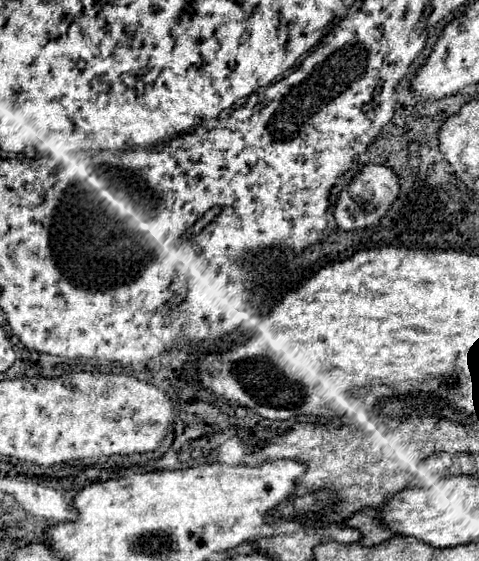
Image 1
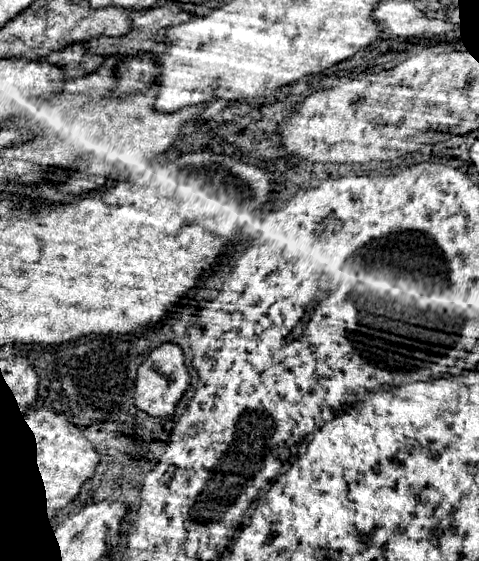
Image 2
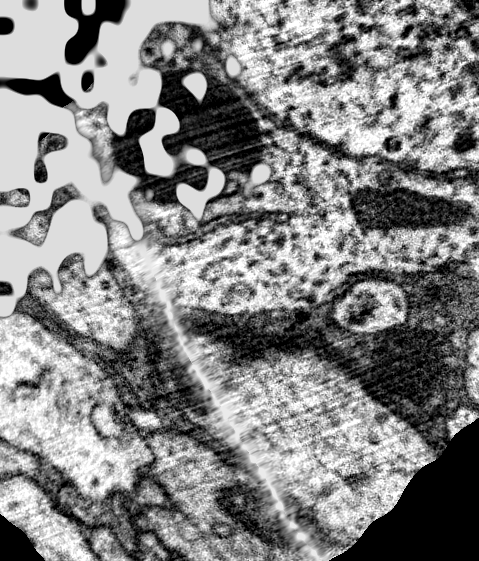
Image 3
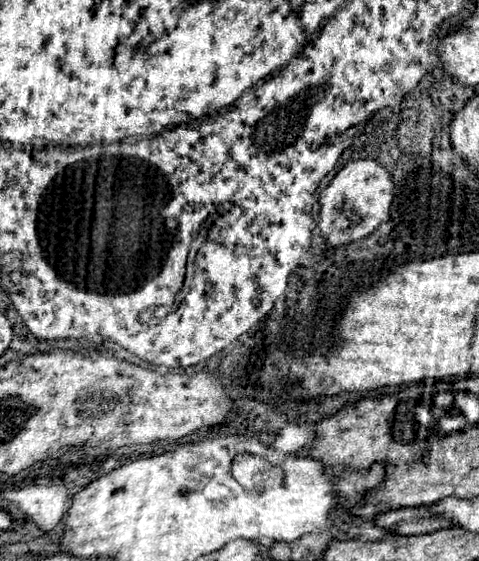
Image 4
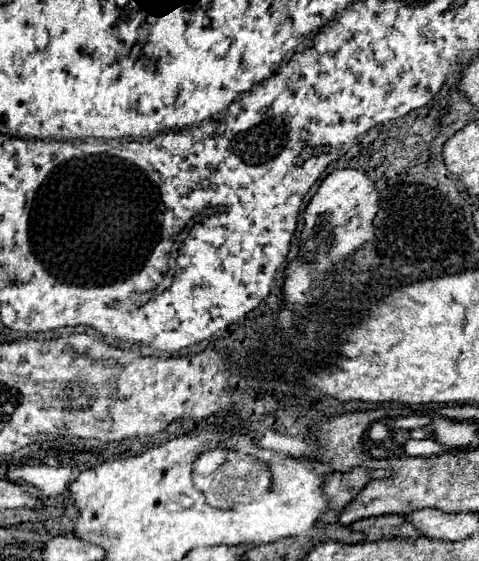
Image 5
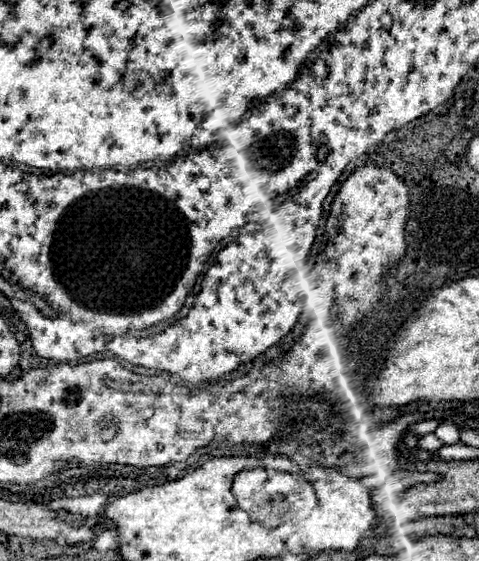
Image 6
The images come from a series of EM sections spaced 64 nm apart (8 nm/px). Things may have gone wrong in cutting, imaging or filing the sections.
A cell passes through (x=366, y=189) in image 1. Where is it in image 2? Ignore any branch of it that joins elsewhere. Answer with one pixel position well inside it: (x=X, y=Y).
(x=160, y=381)

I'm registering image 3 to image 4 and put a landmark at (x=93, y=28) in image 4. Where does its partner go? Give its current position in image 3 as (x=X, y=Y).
(x=324, y=12)

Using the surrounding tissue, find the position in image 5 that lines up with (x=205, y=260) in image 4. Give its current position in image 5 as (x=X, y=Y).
(x=190, y=257)

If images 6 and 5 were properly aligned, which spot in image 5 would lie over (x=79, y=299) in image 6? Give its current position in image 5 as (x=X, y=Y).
(x=53, y=268)

